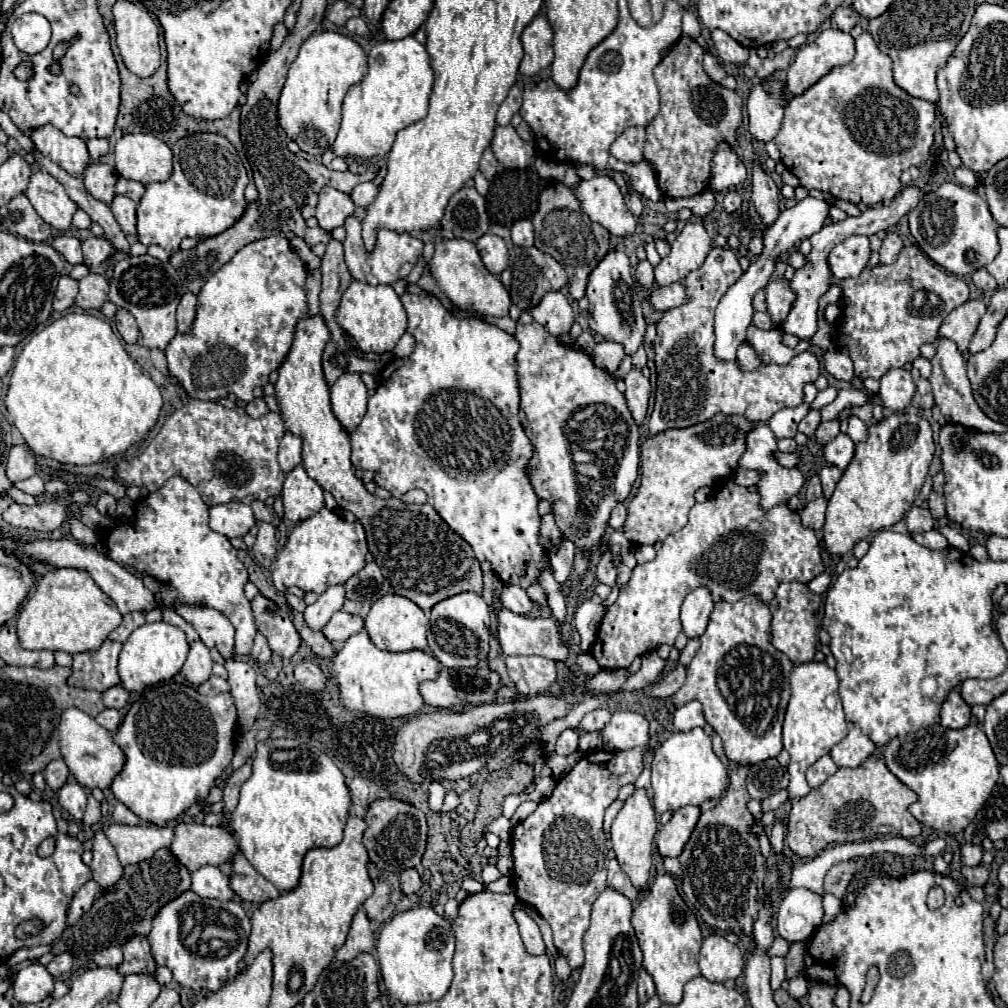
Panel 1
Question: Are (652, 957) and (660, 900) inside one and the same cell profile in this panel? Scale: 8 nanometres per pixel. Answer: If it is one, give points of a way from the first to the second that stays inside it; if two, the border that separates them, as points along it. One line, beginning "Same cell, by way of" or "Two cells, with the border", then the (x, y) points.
Same cell, by way of (657, 956)

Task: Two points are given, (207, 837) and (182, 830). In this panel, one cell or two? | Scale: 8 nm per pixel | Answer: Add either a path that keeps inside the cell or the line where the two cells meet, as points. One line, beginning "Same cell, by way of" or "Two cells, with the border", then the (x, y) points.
Same cell, by way of (196, 840)

